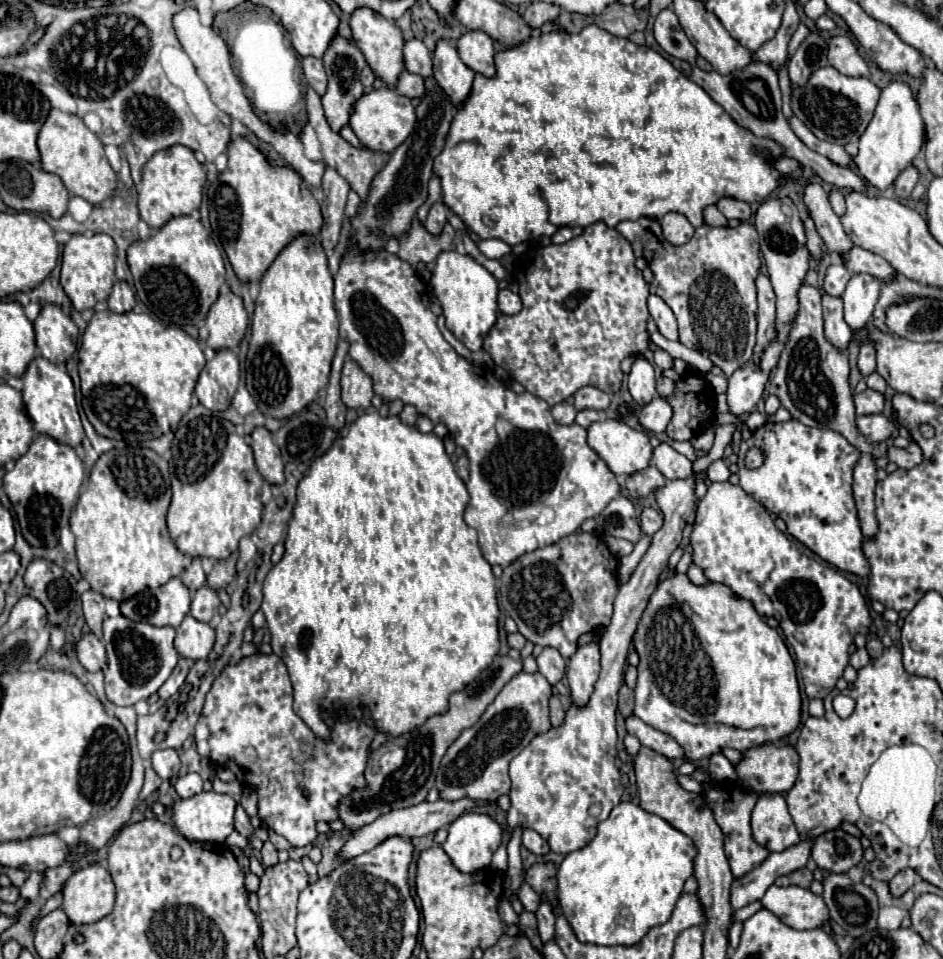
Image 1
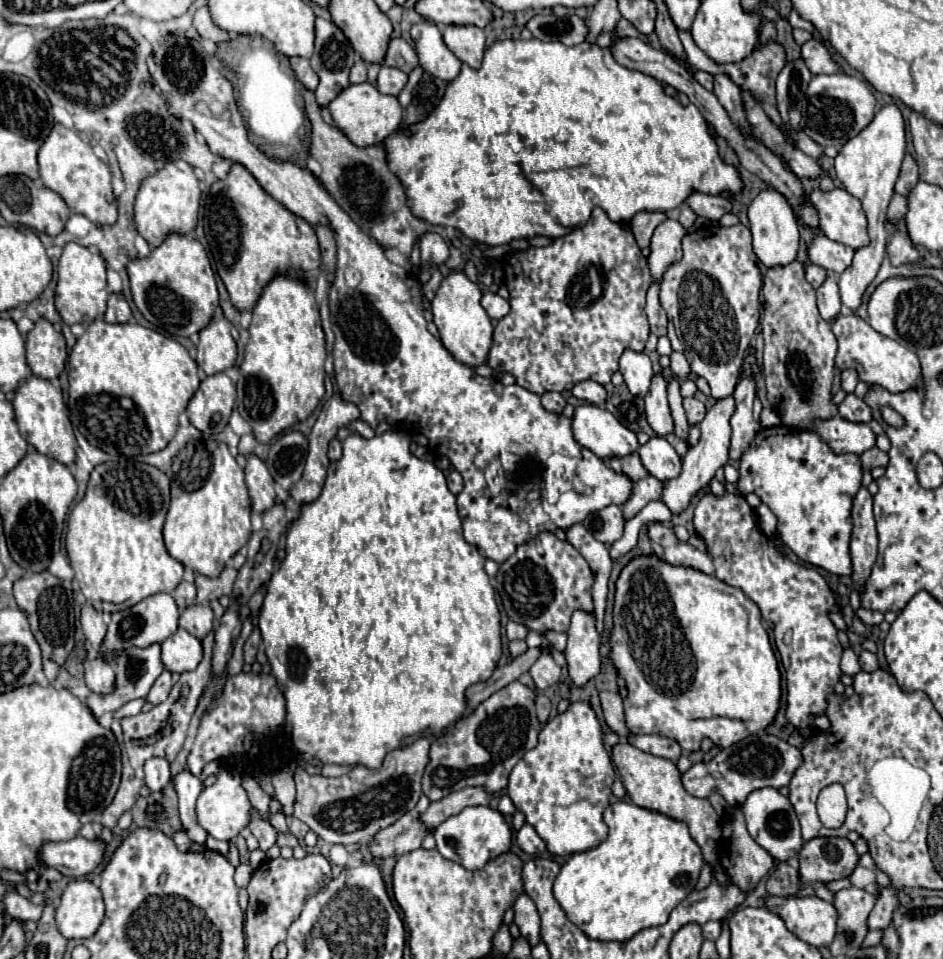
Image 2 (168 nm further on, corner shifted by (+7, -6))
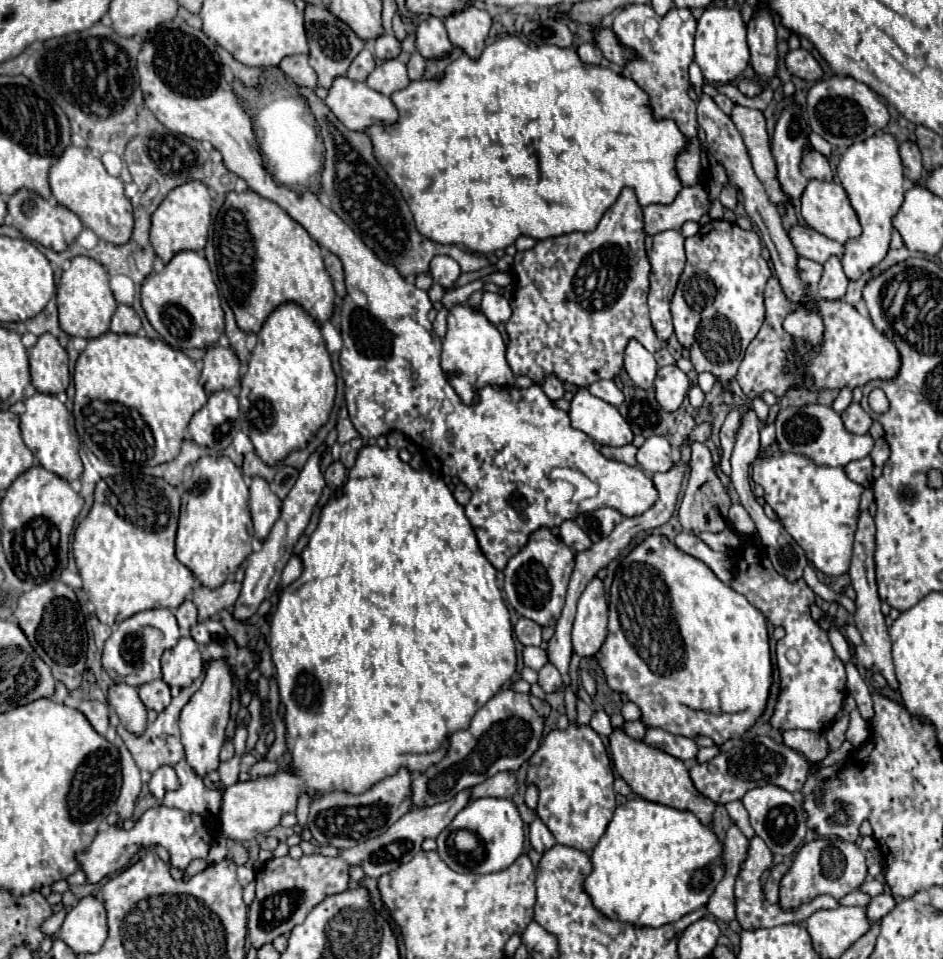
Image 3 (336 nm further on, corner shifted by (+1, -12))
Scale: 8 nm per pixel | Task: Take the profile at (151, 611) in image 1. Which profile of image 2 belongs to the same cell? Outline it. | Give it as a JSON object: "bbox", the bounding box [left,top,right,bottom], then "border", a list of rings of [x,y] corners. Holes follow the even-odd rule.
{"bbox":[103,592,179,650],"border":[[[165,592],[153,594],[153,596],[145,598],[145,600],[141,600],[139,604],[127,608],[127,610],[115,612],[111,616],[109,630],[105,634],[103,646],[109,648],[109,650],[123,650],[123,648],[129,648],[129,646],[145,648],[149,644],[163,642],[165,638],[169,638],[169,636],[173,636],[177,632],[177,620],[179,620],[179,608],[173,602],[173,596],[165,594]]]}

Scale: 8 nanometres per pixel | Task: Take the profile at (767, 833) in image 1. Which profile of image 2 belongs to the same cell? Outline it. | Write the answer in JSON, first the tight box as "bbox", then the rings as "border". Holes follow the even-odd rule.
{"bbox":[741,788,803,862],"border":[[[761,788],[747,796],[741,810],[745,814],[745,822],[747,822],[747,830],[749,830],[751,838],[761,848],[765,848],[777,862],[785,862],[787,858],[799,854],[799,850],[803,846],[803,838],[801,838],[797,816],[795,816],[793,806],[789,804],[787,796],[779,794],[779,790],[775,790],[775,788]]]}

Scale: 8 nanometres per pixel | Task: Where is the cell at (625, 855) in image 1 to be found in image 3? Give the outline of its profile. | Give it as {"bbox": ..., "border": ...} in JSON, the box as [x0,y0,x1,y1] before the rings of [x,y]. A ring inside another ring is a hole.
{"bbox":[585,798,725,926],"border":[[[633,798],[617,806],[605,834],[591,852],[593,872],[585,880],[585,890],[597,910],[609,918],[617,918],[635,926],[663,926],[679,920],[681,916],[705,908],[715,886],[725,874],[723,842],[719,842],[711,824],[703,824],[693,812],[677,810],[645,798]]]}

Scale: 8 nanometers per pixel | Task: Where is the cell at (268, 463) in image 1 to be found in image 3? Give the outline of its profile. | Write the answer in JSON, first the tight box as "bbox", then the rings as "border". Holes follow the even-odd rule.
{"bbox":[249,478,281,542],"border":[[[253,478],[249,488],[249,508],[255,526],[255,538],[263,542],[281,512],[281,500],[271,492],[269,484],[263,478]]]}

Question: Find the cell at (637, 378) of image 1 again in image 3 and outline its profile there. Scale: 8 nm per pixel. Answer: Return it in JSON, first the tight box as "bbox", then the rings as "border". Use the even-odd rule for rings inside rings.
{"bbox":[625,340,657,390],"border":[[[629,340],[625,348],[625,370],[635,382],[635,386],[641,386],[645,390],[653,388],[657,364],[655,364],[653,354],[647,352],[643,344],[639,344],[637,340]]]}

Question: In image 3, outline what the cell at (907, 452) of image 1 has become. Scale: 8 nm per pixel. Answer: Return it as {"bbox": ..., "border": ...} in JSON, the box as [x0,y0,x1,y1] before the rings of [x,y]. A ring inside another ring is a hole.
{"bbox":[843,456,873,488],"border":[[[867,456],[867,458],[863,458],[863,460],[853,460],[853,462],[851,462],[851,464],[847,464],[843,470],[847,472],[847,476],[849,476],[853,482],[861,484],[863,488],[867,488],[867,486],[869,486],[869,482],[873,480],[873,476],[871,476],[873,460],[871,460],[869,456]]]}

